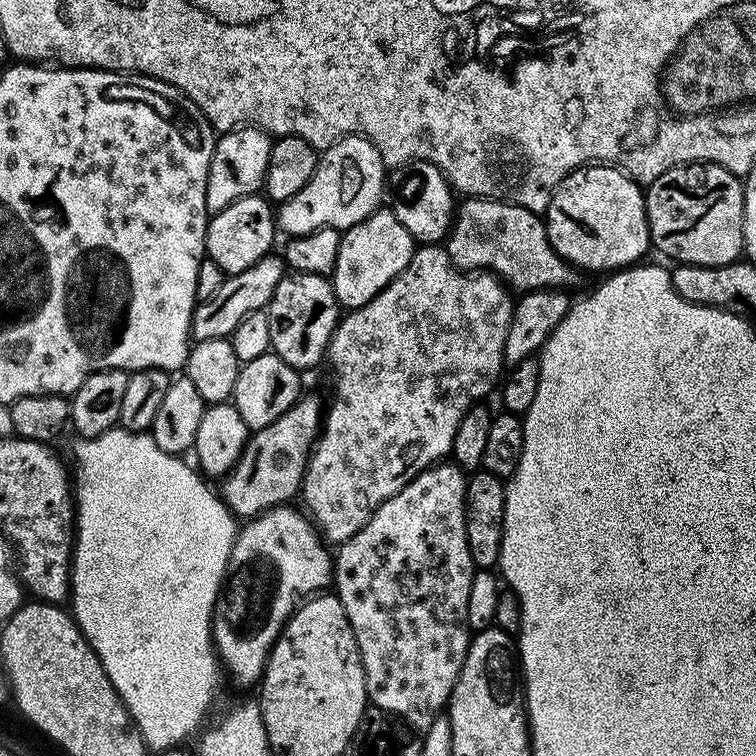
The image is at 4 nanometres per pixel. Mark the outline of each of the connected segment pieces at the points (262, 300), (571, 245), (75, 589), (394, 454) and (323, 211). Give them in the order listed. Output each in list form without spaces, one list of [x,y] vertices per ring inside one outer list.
[[[269,254],[254,262],[254,266],[228,276],[222,282],[222,286],[218,286],[218,294],[214,294],[214,298],[197,303],[192,312],[191,339],[197,341],[231,337],[242,318],[246,318],[251,312],[267,309],[274,290],[278,290],[278,282],[282,282],[285,274],[286,265],[283,259],[279,255]]]
[[[585,166],[571,172],[552,195],[546,223],[554,250],[577,270],[611,274],[639,265],[650,252],[644,192],[619,168]]]
[[[115,427],[109,432],[103,432],[100,436],[89,436],[80,438],[75,441],[77,444],[72,448],[72,456],[76,459],[76,468],[74,464],[74,547],[72,549],[72,559],[70,561],[70,611],[76,617],[76,624],[84,632],[84,637],[90,642],[90,646],[96,652],[96,656],[102,662],[102,666],[106,670],[106,674],[110,678],[110,682],[116,687],[116,693],[122,698],[122,702],[127,706],[128,712],[132,715],[132,723],[136,725],[136,729],[140,731],[140,736],[143,738],[145,745],[149,749],[152,748],[172,748],[175,744],[183,742],[187,736],[192,736],[196,732],[196,727],[204,720],[204,715],[208,712],[208,707],[216,700],[216,691],[220,688],[220,676],[222,677],[222,665],[216,655],[216,649],[212,646],[212,611],[216,608],[216,602],[220,599],[222,585],[226,579],[228,570],[228,559],[230,558],[230,550],[236,541],[238,531],[237,517],[229,512],[228,507],[224,505],[223,499],[219,495],[212,493],[212,488],[207,479],[191,463],[190,465],[184,461],[177,453],[167,452],[158,446],[158,442],[154,442],[154,438],[148,432],[128,432],[122,427]]]
[[[420,246],[413,252],[406,270],[386,286],[366,306],[353,308],[337,323],[332,341],[328,344],[326,353],[327,363],[332,363],[332,372],[336,375],[336,385],[332,388],[332,404],[327,405],[326,415],[322,425],[322,431],[312,449],[312,455],[308,458],[308,465],[304,467],[304,481],[300,485],[299,499],[304,499],[303,507],[313,524],[316,525],[321,537],[325,541],[343,542],[349,540],[394,494],[398,494],[409,484],[419,472],[425,472],[433,464],[443,461],[452,451],[454,434],[458,430],[458,422],[462,422],[464,415],[475,404],[481,403],[488,391],[495,389],[501,383],[500,371],[506,368],[504,363],[504,347],[506,346],[506,334],[510,330],[510,318],[512,317],[513,297],[509,289],[497,277],[481,270],[475,274],[462,272],[452,264],[452,257],[440,246]]]
[[[353,134],[323,149],[314,178],[310,178],[294,198],[279,205],[276,222],[279,231],[288,232],[289,237],[305,236],[319,228],[353,228],[377,211],[385,196],[386,165],[379,150],[363,136]]]

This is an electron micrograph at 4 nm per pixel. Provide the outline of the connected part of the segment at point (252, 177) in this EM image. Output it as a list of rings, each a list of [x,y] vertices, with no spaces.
[[[251,126],[233,129],[217,139],[206,190],[206,204],[211,215],[225,209],[231,201],[253,195],[263,187],[271,149],[272,140],[268,133]]]

